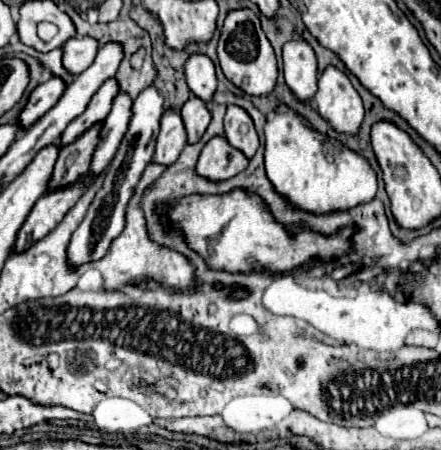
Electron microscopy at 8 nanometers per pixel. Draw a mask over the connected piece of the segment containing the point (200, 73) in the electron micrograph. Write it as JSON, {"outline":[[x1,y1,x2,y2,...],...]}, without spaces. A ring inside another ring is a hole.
{"outline":[[191,54,185,62,185,76,193,96,201,96,201,100,211,102,217,90,215,66,207,54]]}

